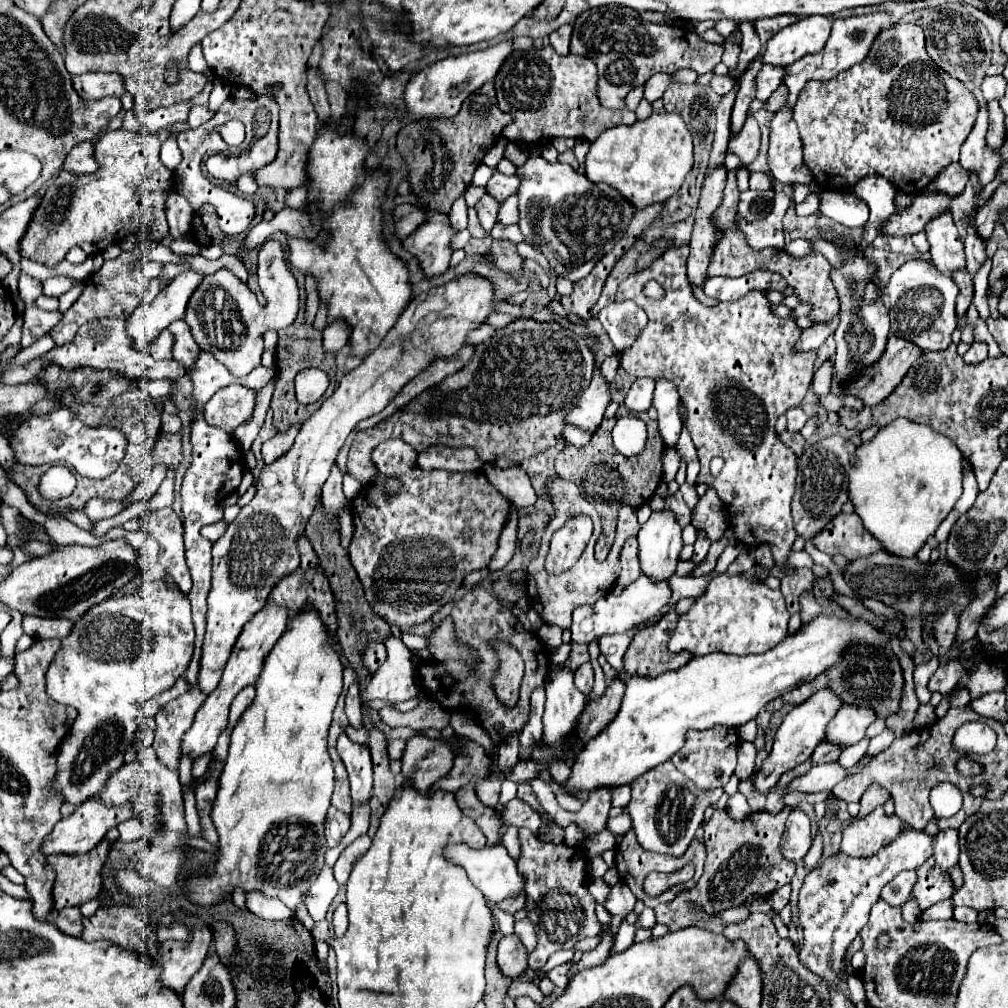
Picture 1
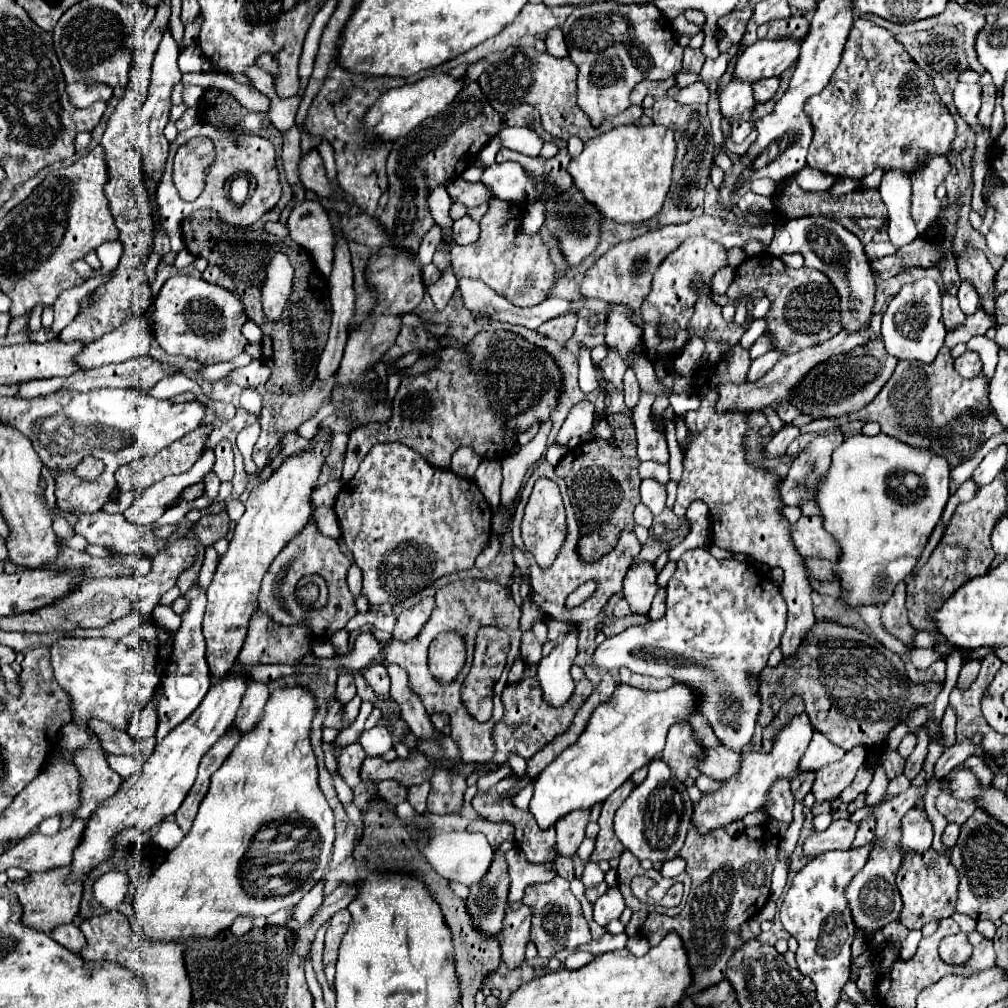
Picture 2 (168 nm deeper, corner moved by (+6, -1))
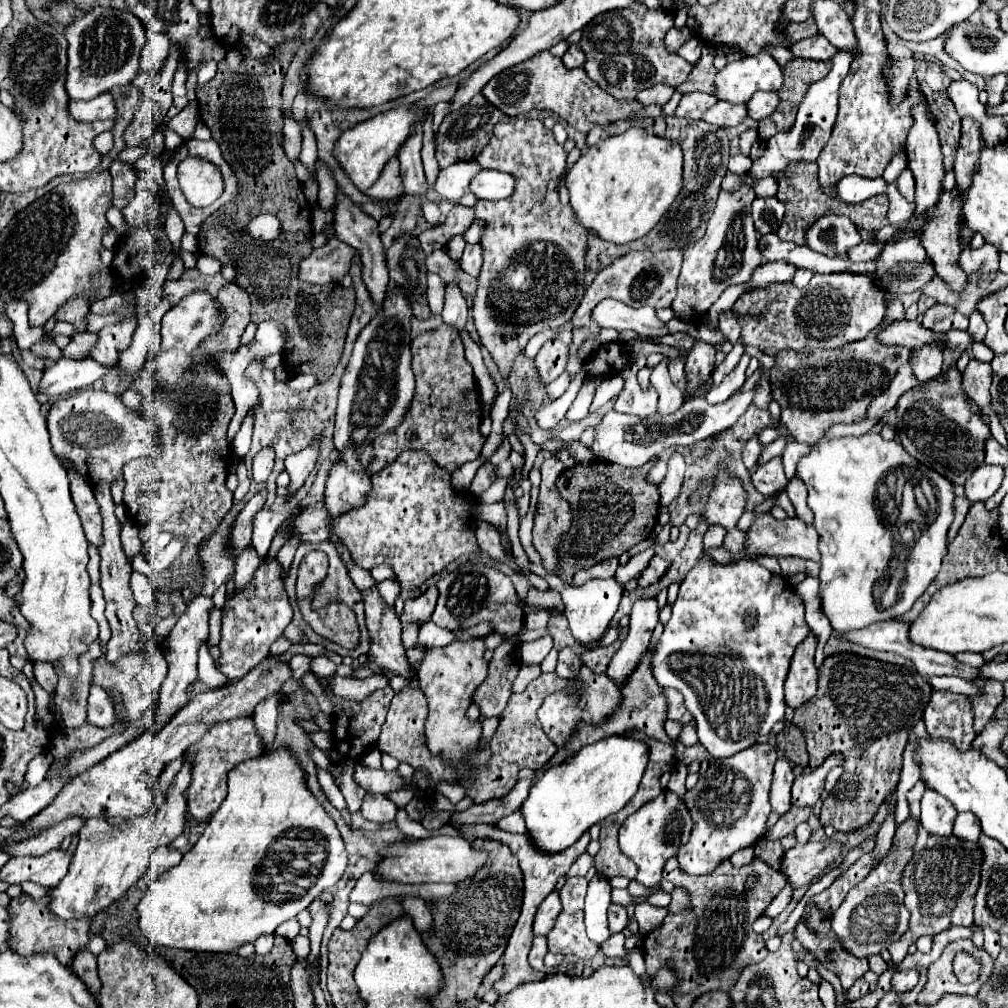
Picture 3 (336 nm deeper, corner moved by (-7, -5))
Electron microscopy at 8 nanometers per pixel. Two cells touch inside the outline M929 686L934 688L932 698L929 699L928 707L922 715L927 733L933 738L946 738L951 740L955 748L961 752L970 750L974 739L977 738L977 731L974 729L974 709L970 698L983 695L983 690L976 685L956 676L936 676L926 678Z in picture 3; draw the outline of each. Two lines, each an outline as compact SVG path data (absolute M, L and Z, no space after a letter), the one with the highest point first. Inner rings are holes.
M936 676L926 678L929 686L934 690L947 690L957 694L966 695L966 697L979 697L983 695L983 690L976 685L976 682L970 682L956 676Z
M933 690L922 720L929 735L951 740L961 752L970 750L974 739L977 738L974 709L966 695L947 690Z

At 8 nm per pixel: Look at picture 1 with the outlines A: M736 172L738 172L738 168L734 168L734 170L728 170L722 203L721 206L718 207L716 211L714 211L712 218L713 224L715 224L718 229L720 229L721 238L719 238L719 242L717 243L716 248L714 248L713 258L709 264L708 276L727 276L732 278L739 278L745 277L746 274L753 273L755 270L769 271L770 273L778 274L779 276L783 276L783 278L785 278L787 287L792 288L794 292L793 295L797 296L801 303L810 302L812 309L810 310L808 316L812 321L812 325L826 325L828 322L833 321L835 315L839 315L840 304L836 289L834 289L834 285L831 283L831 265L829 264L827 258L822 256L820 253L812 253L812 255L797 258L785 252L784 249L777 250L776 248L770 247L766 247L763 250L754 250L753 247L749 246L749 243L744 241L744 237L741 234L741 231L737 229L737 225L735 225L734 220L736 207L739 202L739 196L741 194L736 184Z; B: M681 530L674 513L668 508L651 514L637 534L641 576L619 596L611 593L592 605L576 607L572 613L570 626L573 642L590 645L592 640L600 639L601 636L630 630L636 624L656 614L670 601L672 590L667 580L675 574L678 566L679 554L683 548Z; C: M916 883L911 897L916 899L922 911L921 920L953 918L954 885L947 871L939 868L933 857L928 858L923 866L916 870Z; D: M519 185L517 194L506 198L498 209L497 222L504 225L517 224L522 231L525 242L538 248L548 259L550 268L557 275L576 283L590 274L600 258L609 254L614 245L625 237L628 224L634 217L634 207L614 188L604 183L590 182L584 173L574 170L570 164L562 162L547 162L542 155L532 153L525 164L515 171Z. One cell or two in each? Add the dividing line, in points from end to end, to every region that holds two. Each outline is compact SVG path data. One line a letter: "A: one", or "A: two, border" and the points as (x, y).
A: one
B: two, border (641, 575), (644, 574), (656, 583), (662, 580), (666, 581)
C: two, border (951, 899), (933, 903), (922, 911)
D: two, border (517, 194), (519, 212), (517, 224)

